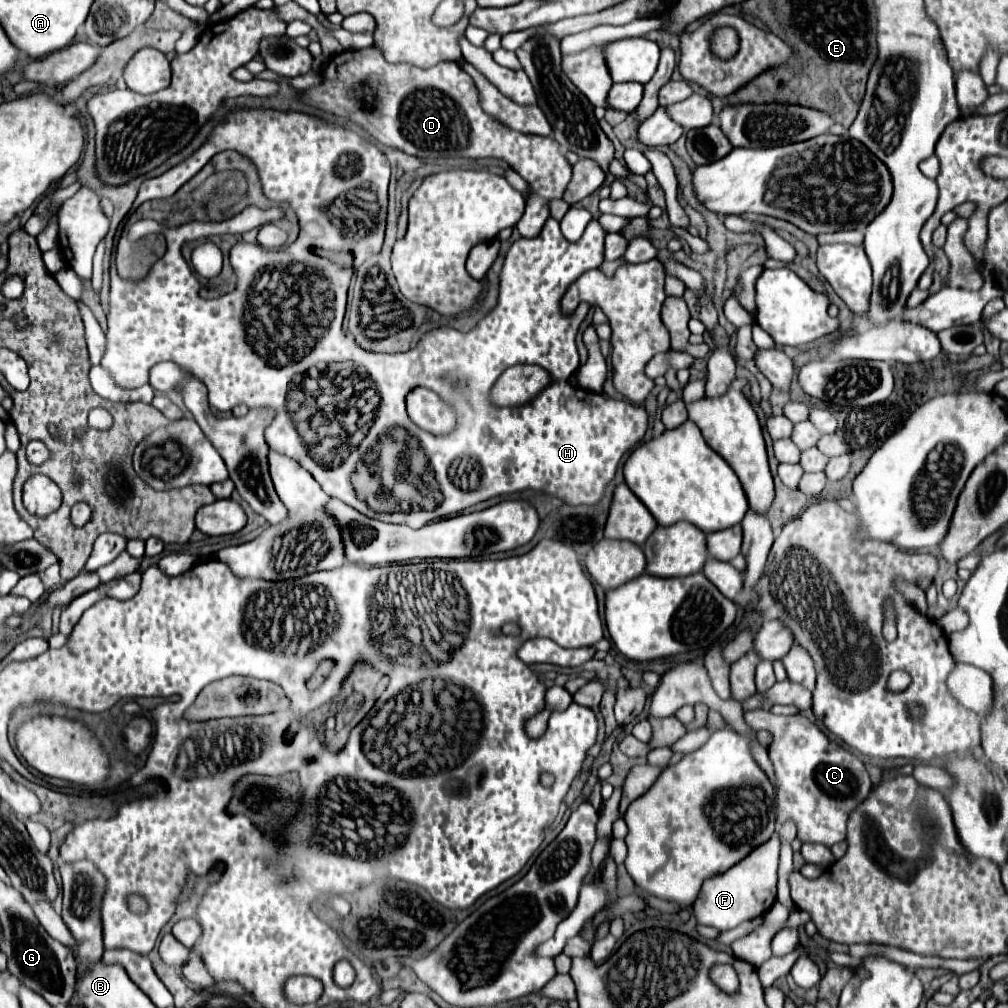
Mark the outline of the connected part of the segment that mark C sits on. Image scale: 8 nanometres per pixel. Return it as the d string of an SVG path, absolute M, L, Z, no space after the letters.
M759 708L745 712L745 722L751 728L767 730L773 736L773 742L769 746L769 758L773 762L779 782L779 822L783 824L787 818L795 820L797 836L801 842L833 846L845 840L845 826L851 810L861 804L871 790L871 778L863 762L849 750L829 740L803 714L773 716L771 712Z

